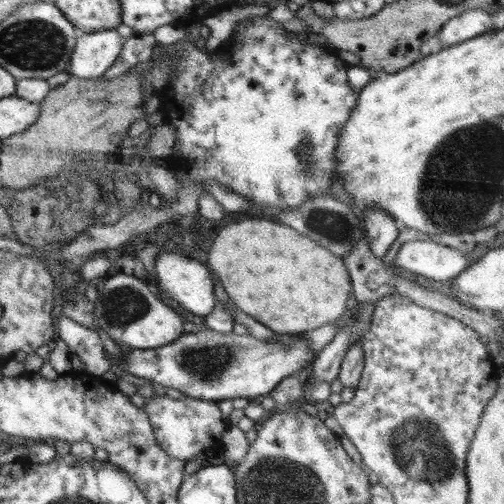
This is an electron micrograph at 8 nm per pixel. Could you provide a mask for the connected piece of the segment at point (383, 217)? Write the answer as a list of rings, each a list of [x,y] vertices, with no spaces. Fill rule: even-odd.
[[[368,208],[360,216],[364,222],[364,238],[368,240],[368,248],[375,257],[380,259],[398,237],[396,220],[378,208]]]

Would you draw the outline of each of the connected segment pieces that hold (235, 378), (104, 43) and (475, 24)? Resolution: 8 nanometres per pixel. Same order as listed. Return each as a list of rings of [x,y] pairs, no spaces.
[[[203,327],[199,332],[182,333],[176,340],[153,349],[134,349],[124,355],[122,367],[134,376],[176,388],[186,397],[221,401],[233,398],[261,399],[279,382],[298,374],[315,355],[309,342],[299,335],[281,333],[277,337],[260,340],[250,333],[226,334]]]
[[[115,29],[79,33],[71,54],[68,73],[81,79],[103,76],[120,56],[125,38]]]
[[[473,8],[450,19],[433,36],[439,42],[437,51],[496,30],[492,22],[492,14],[494,13],[483,8]]]

